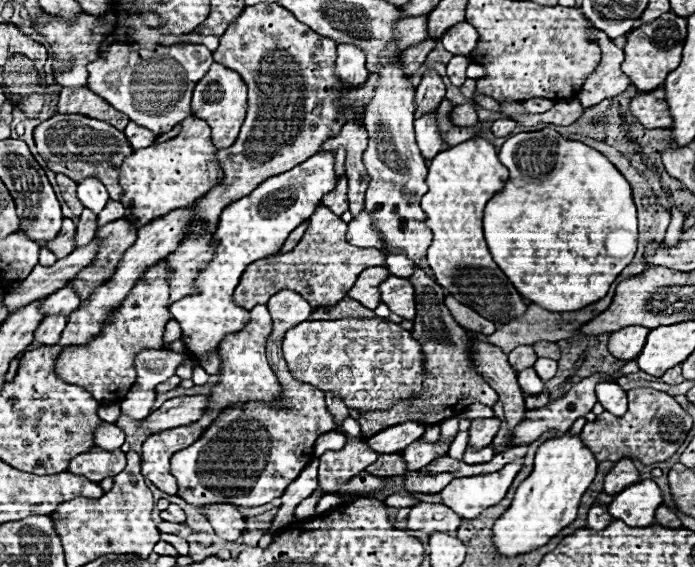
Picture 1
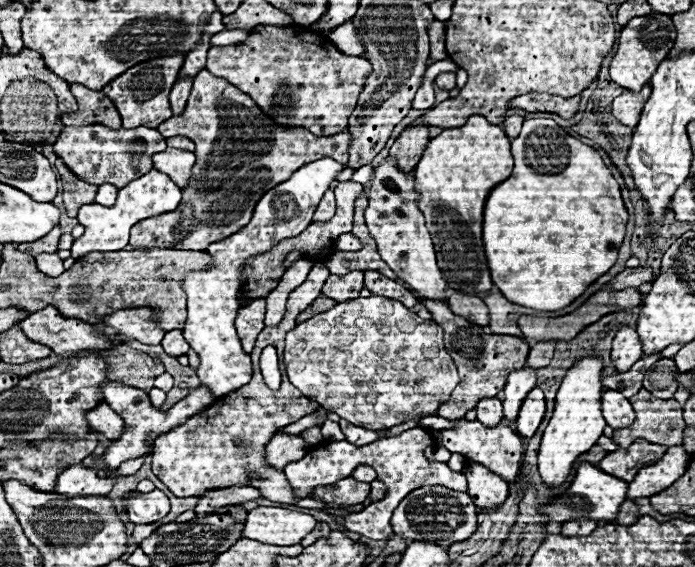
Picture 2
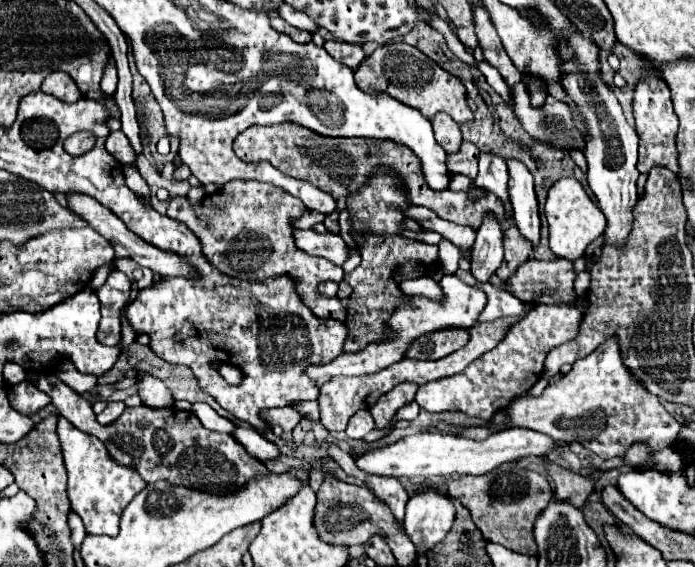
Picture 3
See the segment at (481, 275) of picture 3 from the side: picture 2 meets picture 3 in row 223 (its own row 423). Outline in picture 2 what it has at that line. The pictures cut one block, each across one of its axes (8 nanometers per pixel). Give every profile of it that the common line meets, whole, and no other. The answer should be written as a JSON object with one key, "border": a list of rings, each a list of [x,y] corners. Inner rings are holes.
{"border":[[[484,398],[476,406],[478,422],[484,426],[496,426],[502,422],[502,400],[498,398]]]}

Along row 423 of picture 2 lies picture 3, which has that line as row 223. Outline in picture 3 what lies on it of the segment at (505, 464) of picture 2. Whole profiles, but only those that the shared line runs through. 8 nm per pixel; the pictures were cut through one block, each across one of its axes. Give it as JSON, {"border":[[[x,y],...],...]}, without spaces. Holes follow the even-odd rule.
{"border":[[[282,122],[274,126],[252,126],[244,130],[234,140],[234,152],[244,162],[260,162],[268,160],[274,168],[284,172],[286,176],[316,184],[322,192],[328,192],[330,196],[344,198],[350,192],[358,190],[360,186],[368,184],[368,176],[374,170],[376,164],[390,164],[406,182],[410,190],[410,200],[416,206],[426,206],[434,210],[440,218],[450,220],[454,224],[472,226],[474,230],[482,222],[482,214],[486,210],[492,210],[500,222],[504,222],[504,208],[502,202],[486,192],[480,200],[470,200],[464,192],[432,192],[428,184],[424,184],[424,176],[420,176],[420,160],[416,160],[414,152],[408,152],[408,148],[400,148],[400,144],[392,144],[392,140],[364,140],[364,138],[330,138],[330,136],[316,136],[316,132],[308,132],[308,128],[292,122]]]}

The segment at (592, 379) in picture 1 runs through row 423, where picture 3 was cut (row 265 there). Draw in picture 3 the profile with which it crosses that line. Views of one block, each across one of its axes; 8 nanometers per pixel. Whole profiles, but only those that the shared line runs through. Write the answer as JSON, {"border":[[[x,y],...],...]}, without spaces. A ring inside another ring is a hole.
{"border":[[[530,258],[508,280],[512,294],[532,304],[576,304],[574,290],[574,264],[570,260],[556,258],[542,262]]]}

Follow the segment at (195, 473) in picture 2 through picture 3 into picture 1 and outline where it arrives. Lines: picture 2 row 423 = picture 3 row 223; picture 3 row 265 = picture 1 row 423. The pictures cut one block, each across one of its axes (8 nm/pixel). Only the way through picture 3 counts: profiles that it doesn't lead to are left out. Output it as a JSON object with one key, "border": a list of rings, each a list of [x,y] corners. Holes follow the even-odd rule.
{"border":[[[280,290],[268,300],[268,310],[274,320],[274,330],[268,338],[268,360],[278,376],[282,394],[276,398],[276,404],[246,402],[224,410],[192,446],[172,454],[170,466],[178,482],[178,496],[188,504],[262,506],[280,498],[286,486],[314,458],[314,440],[336,428],[334,418],[326,410],[324,392],[296,382],[280,354],[284,334],[310,318],[310,304],[292,290]]]}

